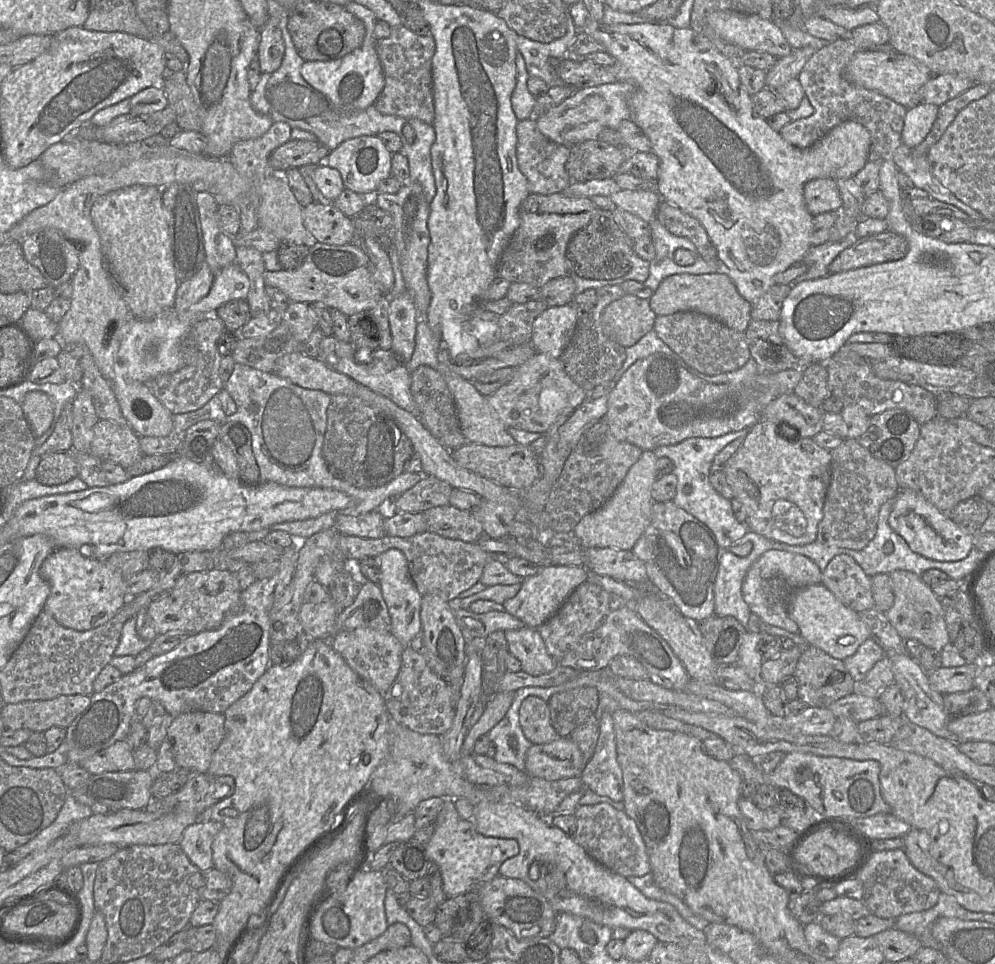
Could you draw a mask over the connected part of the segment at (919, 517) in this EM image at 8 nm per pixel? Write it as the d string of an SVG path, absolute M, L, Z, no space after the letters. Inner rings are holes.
M911 489L898 490L893 498L888 523L913 552L929 559L945 562L962 560L974 547L970 534L964 532L946 513Z

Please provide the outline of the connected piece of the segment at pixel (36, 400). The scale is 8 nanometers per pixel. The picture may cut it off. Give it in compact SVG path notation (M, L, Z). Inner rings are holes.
M40 391L27 393L21 407L35 438L42 436L51 427L54 407L47 394Z

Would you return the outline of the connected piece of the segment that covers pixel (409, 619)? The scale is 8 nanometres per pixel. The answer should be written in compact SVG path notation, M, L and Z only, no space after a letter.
M389 549L377 557L380 567L380 580L383 599L391 618L391 633L402 644L403 648L410 646L411 641L421 633L421 594L413 584L408 570L405 555L398 549Z

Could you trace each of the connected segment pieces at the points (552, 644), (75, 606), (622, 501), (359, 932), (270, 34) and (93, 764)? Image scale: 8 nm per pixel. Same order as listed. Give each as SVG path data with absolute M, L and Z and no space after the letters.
M587 581L578 586L537 630L548 653L560 666L593 671L608 667L616 656L626 655L645 667L650 681L666 689L683 691L691 680L670 645L640 618L630 604Z
M87 545L82 546L81 548L61 548L56 549L52 552L42 563L40 567L40 574L44 580L46 580L50 585L50 595L46 600L44 605L44 611L50 614L54 619L60 623L62 626L76 630L76 631L86 631L90 629L97 628L110 619L112 619L118 611L122 608L122 606L128 601L126 594L126 577L114 566L107 562L106 558L97 558L91 555L90 547Z
M643 451L611 498L601 508L584 516L569 539L573 539L584 549L611 547L631 550L650 522L654 504L651 489L658 478L657 460L654 451Z
M367 868L352 876L345 890L331 897L315 916L312 923L313 939L336 944L339 948L357 948L381 936L388 928L386 892L384 871Z
M269 17L265 25L260 28L260 40L257 57L262 74L275 72L284 57L285 45L277 17Z
M126 739L119 740L85 759L79 765L91 774L131 771L135 769L133 751Z

